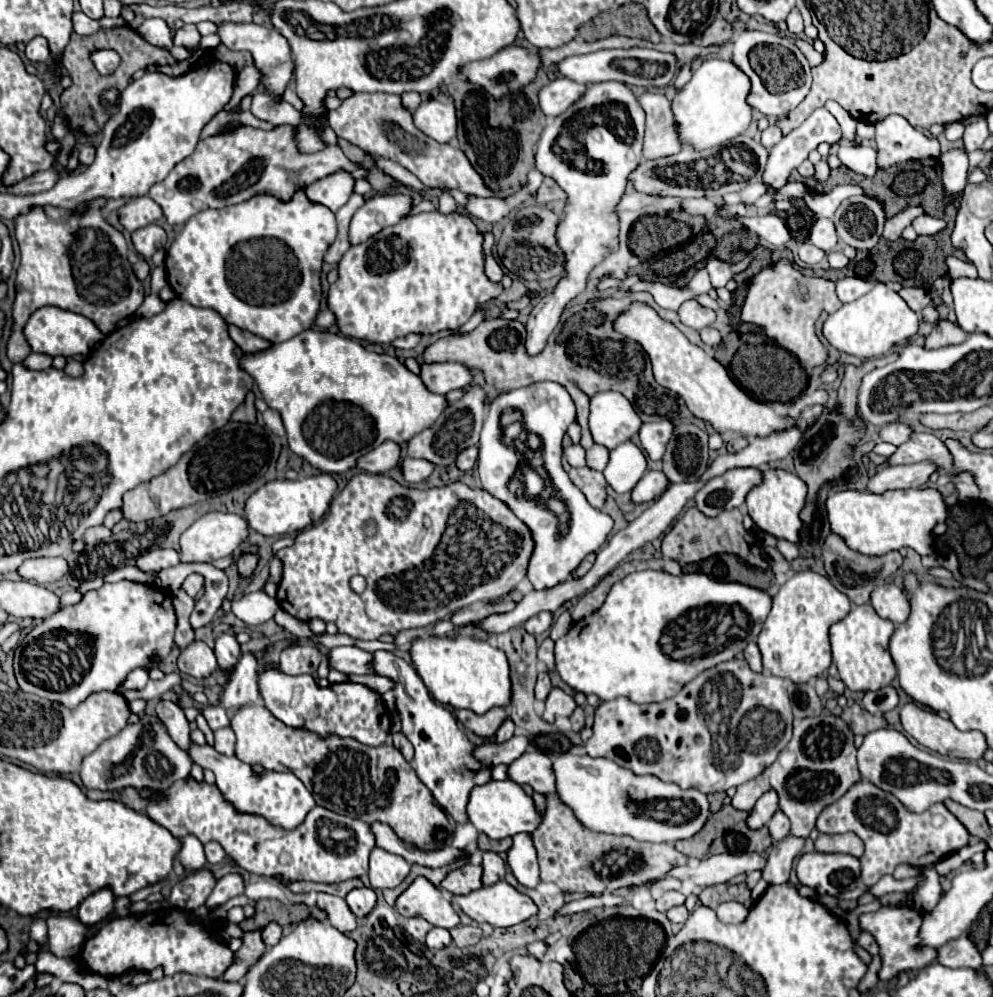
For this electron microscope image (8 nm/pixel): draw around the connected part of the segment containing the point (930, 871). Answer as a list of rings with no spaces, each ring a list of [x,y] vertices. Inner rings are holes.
[[[934,866],[924,868],[923,872],[926,876],[926,883],[910,895],[910,903],[920,911],[930,911],[940,901],[942,889],[940,889],[939,875]]]

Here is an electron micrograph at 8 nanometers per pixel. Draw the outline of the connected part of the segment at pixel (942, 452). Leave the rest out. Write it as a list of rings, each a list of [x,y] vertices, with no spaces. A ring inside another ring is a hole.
[[[912,433],[912,437],[896,449],[896,453],[888,459],[886,465],[904,465],[920,461],[934,461],[942,473],[948,473],[952,469],[950,451],[932,433]]]

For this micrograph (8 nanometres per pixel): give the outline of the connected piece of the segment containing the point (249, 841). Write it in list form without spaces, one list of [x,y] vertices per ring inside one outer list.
[[[192,777],[176,781],[166,793],[166,799],[156,801],[152,797],[154,791],[144,789],[140,791],[144,797],[150,799],[146,807],[146,815],[154,819],[158,825],[166,827],[174,837],[182,839],[184,835],[196,835],[202,843],[218,841],[224,851],[248,873],[264,875],[264,877],[280,877],[280,883],[290,885],[292,881],[314,881],[314,883],[342,883],[346,879],[362,877],[368,873],[368,857],[370,851],[376,847],[376,837],[372,827],[360,819],[350,819],[346,815],[336,815],[324,807],[314,807],[308,813],[308,819],[296,831],[280,831],[278,827],[268,827],[264,819],[256,819],[256,815],[236,815],[228,803],[224,803],[220,791],[214,785],[198,785]]]

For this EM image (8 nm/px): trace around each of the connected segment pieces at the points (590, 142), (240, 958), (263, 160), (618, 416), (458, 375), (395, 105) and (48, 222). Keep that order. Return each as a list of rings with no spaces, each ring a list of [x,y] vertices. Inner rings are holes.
[[[604,81],[604,83],[592,83],[586,87],[586,93],[572,105],[568,107],[562,115],[558,115],[556,119],[548,121],[546,129],[540,135],[538,141],[538,149],[536,149],[536,169],[542,175],[552,177],[568,195],[568,205],[564,211],[564,217],[560,221],[556,239],[560,243],[560,247],[566,253],[566,277],[556,285],[554,293],[546,295],[540,299],[540,303],[532,309],[530,319],[526,323],[526,353],[528,355],[538,355],[542,353],[542,349],[546,347],[546,341],[552,333],[552,329],[558,325],[562,311],[566,309],[566,305],[584,291],[586,287],[586,277],[588,273],[608,255],[618,247],[618,219],[614,215],[614,207],[618,205],[624,187],[626,187],[626,177],[630,175],[632,169],[638,167],[640,159],[642,159],[642,137],[644,137],[644,109],[640,107],[638,99],[634,97],[634,93],[630,91],[628,85],[624,83],[616,83],[616,81]],[[604,103],[622,103],[626,105],[626,109],[630,109],[630,119],[632,119],[632,131],[634,131],[634,141],[628,145],[624,143],[614,131],[610,131],[606,125],[594,125],[588,127],[582,133],[582,149],[584,149],[584,159],[590,161],[600,161],[602,165],[602,173],[594,175],[588,173],[590,167],[580,165],[580,161],[572,161],[572,151],[554,151],[556,147],[556,139],[562,133],[562,127],[582,109],[592,109],[592,107],[600,107]]]
[[[228,923],[226,931],[230,933],[230,937],[238,937],[242,939],[242,947],[234,953],[234,961],[232,965],[224,971],[224,975],[220,977],[222,981],[240,981],[248,967],[252,967],[252,963],[256,963],[256,959],[260,959],[260,955],[266,951],[266,945],[260,939],[260,931],[242,931],[240,927]]]
[[[242,125],[240,129],[200,141],[196,151],[180,161],[164,181],[150,187],[148,197],[162,207],[170,225],[184,225],[202,209],[236,205],[260,193],[290,201],[294,191],[306,189],[314,181],[342,169],[348,171],[352,179],[366,179],[370,173],[362,163],[350,161],[336,145],[328,145],[316,155],[298,153],[296,143],[292,143],[292,125],[278,125],[272,131]]]
[[[604,391],[590,401],[590,431],[598,445],[614,449],[638,433],[642,421],[622,393]]]
[[[420,357],[418,361],[422,363],[422,373],[420,379],[424,379],[424,385],[434,391],[434,393],[448,393],[452,389],[460,387],[470,387],[472,385],[472,371],[464,363],[434,363],[426,365]]]
[[[354,93],[352,97],[344,99],[344,103],[336,109],[328,113],[328,125],[336,131],[336,135],[340,139],[346,139],[354,145],[358,145],[362,151],[368,153],[376,153],[382,157],[388,157],[396,163],[400,163],[402,167],[406,167],[408,171],[412,171],[426,187],[448,187],[448,189],[460,189],[468,195],[474,197],[494,197],[496,193],[482,181],[482,175],[470,165],[468,157],[464,155],[464,151],[456,145],[456,143],[436,143],[434,139],[430,139],[428,135],[424,135],[422,131],[418,131],[412,123],[412,115],[408,111],[404,111],[400,107],[400,97],[398,95],[390,95],[390,93]]]
[[[102,197],[86,201],[84,213],[78,213],[76,209],[64,209],[64,207],[52,207],[52,205],[32,207],[28,213],[18,215],[14,219],[16,241],[20,247],[20,267],[16,275],[16,299],[12,305],[14,325],[12,325],[8,345],[6,345],[6,353],[12,363],[22,363],[32,353],[22,333],[24,333],[24,325],[30,319],[30,315],[40,307],[52,305],[64,311],[72,311],[72,313],[76,311],[78,315],[84,315],[90,321],[94,321],[96,327],[106,335],[116,327],[118,321],[134,315],[136,309],[142,305],[144,295],[146,295],[144,287],[140,279],[134,275],[132,265],[128,263],[128,245],[122,239],[122,233],[104,219],[102,209],[106,203],[108,201]]]

